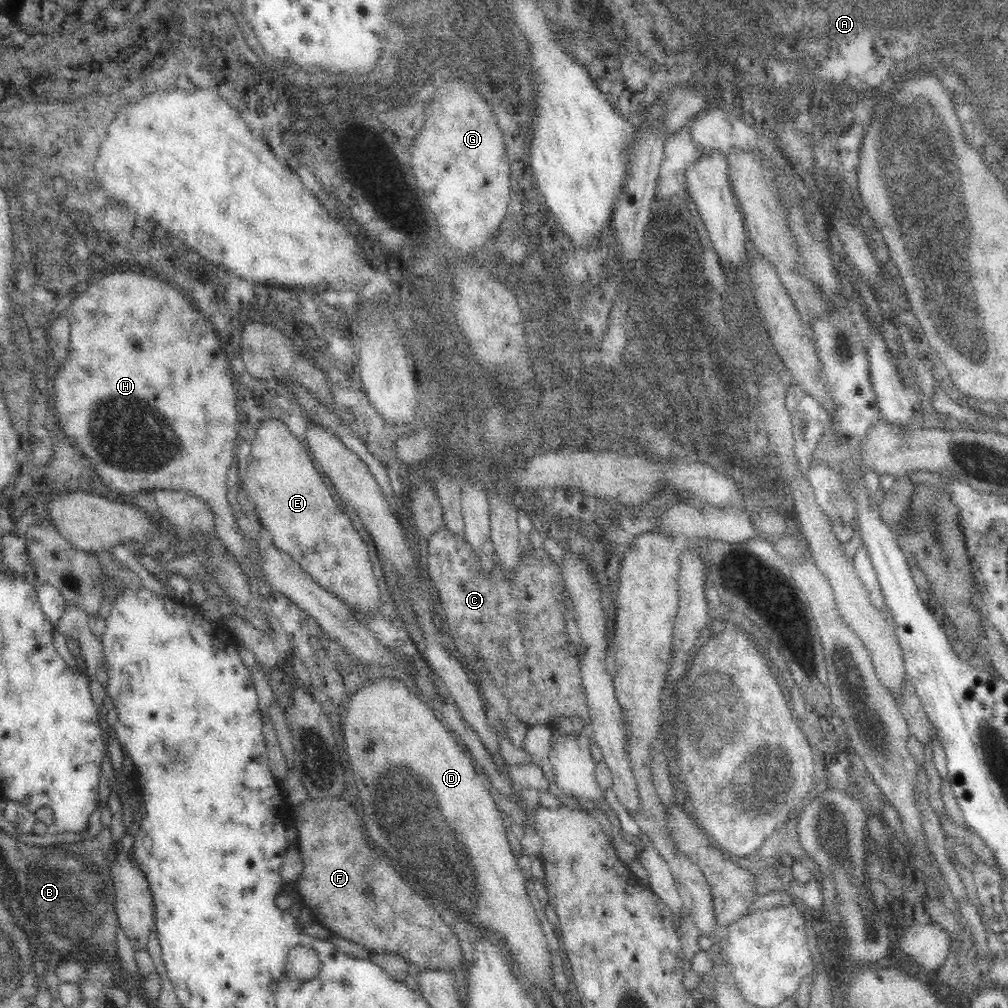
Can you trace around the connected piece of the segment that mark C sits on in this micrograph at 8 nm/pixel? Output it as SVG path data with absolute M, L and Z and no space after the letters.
M445 526L442 527L434 536L428 541L427 545L428 560L426 560L426 566L428 566L428 578L432 582L432 586L436 588L436 594L438 594L438 600L446 612L446 624L448 624L448 634L454 640L456 650L458 650L459 660L464 664L465 670L470 673L470 676L474 681L477 681L479 687L480 677L478 676L479 668L478 662L482 662L482 666L485 668L485 673L489 675L502 695L508 700L510 711L512 714L517 715L518 720L521 720L528 726L534 726L537 724L544 725L556 725L556 719L559 717L569 718L573 722L580 722L588 731L591 724L591 718L589 715L589 706L587 705L587 698L585 695L585 688L583 687L583 678L581 677L581 664L579 659L574 659L574 656L570 654L568 644L571 641L567 633L567 620L565 614L567 613L567 606L565 606L566 595L564 591L564 580L560 565L551 558L544 548L532 548L525 551L521 546L518 546L518 564L514 566L514 570L505 570L501 565L501 562L494 558L494 570L490 574L482 572L479 556L475 553L474 547L465 539L465 533L454 534L454 531L448 530Z

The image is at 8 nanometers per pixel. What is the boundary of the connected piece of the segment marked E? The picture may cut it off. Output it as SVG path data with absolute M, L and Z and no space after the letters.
M268 418L266 422L259 423L254 436L251 437L251 453L247 464L246 475L243 481L240 481L243 482L242 497L246 505L254 507L259 522L270 532L275 547L289 554L291 559L314 579L314 582L330 594L341 598L357 614L362 611L378 610L380 592L372 573L366 543L354 528L349 515L343 511L332 487L315 464L307 447L292 434L285 422Z

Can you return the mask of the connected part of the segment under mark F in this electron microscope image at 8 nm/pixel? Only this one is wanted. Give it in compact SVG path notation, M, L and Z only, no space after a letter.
M307 796L300 805L293 808L292 813L294 814L294 826L297 830L297 847L303 860L303 872L294 883L294 886L297 894L310 908L315 909L316 906L331 906L332 911L337 917L337 921L348 920L349 932L347 937L342 936L342 926L334 926L332 931L330 931L332 934L338 934L338 937L340 938L348 938L348 941L354 940L354 943L358 943L360 948L368 950L371 954L392 953L400 955L409 964L414 964L414 966L419 969L440 968L445 971L455 972L465 963L466 959L462 953L460 943L458 943L458 937L452 931L451 926L444 924L444 922L442 922L442 918L438 916L438 912L436 912L432 906L428 906L428 904L426 904L426 902L424 902L424 900L422 900L422 898L420 898L420 896L418 896L418 894L416 894L416 892L414 892L414 890L412 890L412 888L410 888L410 886L400 878L400 876L396 876L396 874L392 872L392 868L388 868L388 864L378 864L378 862L382 862L382 858L378 858L378 854L372 854L372 850L368 848L368 842L366 842L364 832L362 832L362 819L358 817L358 814L356 814L354 808L349 802L346 802L346 800L340 797L312 799L312 797Z

